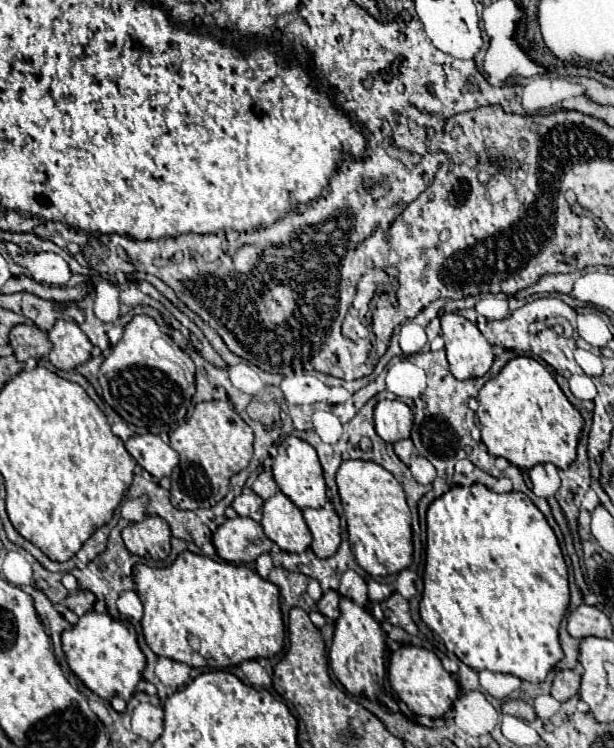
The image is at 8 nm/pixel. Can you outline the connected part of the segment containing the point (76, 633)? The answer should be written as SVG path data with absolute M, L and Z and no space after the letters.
M87 612L75 626L63 632L61 640L69 668L91 692L103 700L113 698L113 694L121 696L123 700L129 700L133 696L145 670L145 656L137 644L135 628L129 622L113 620L109 614Z

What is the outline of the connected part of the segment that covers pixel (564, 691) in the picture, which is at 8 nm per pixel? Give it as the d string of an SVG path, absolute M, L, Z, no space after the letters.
M557 670L551 684L551 696L559 702L565 702L577 692L579 692L579 676L573 670Z

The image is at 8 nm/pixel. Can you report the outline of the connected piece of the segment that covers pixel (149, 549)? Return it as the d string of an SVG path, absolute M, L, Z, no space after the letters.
M159 516L123 528L123 542L131 554L147 560L165 560L171 552L171 530Z

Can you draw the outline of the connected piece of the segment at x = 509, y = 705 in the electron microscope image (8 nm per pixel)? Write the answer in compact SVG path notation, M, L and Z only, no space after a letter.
M505 700L503 706L501 706L501 712L517 716L517 718L523 718L523 720L535 720L537 718L533 706L523 702L523 700Z

